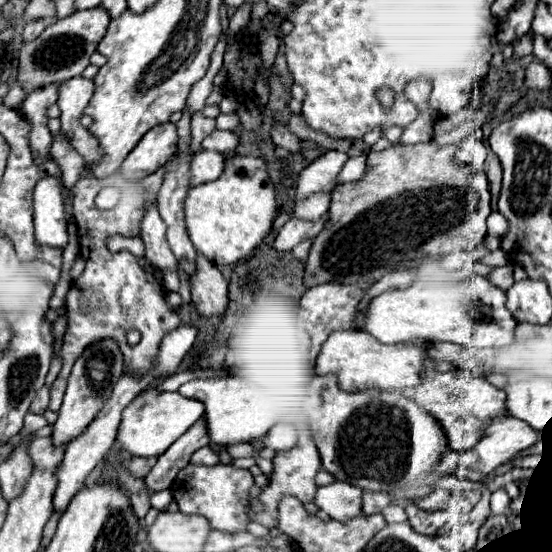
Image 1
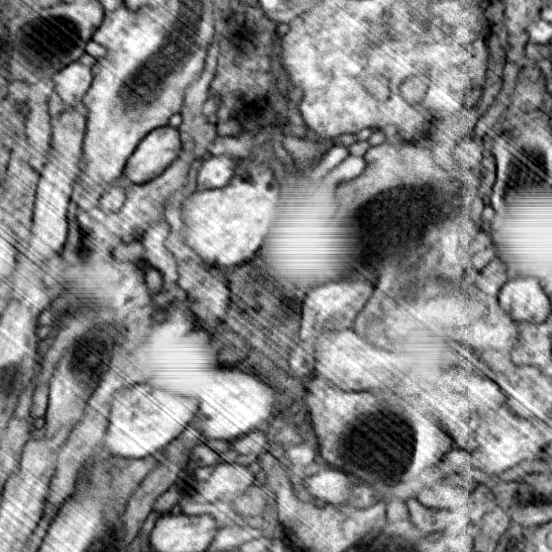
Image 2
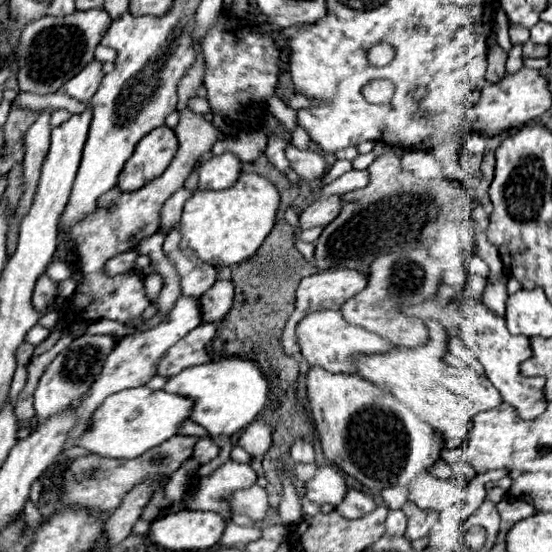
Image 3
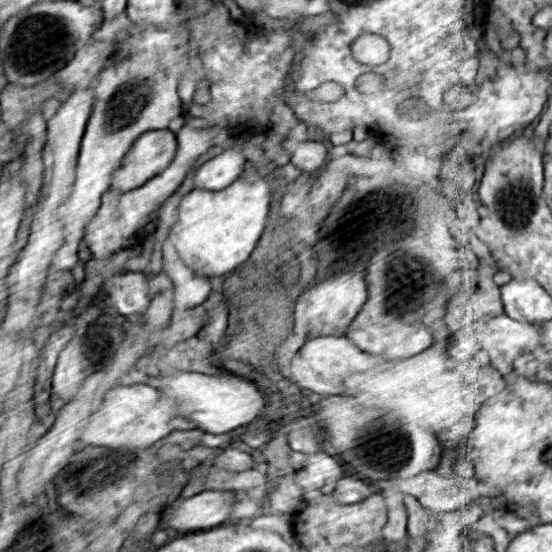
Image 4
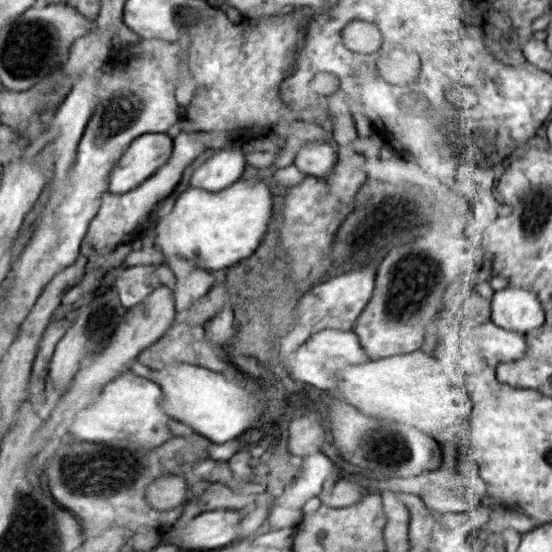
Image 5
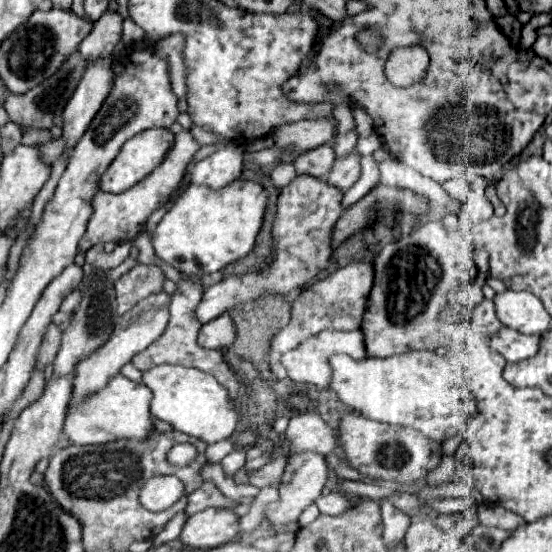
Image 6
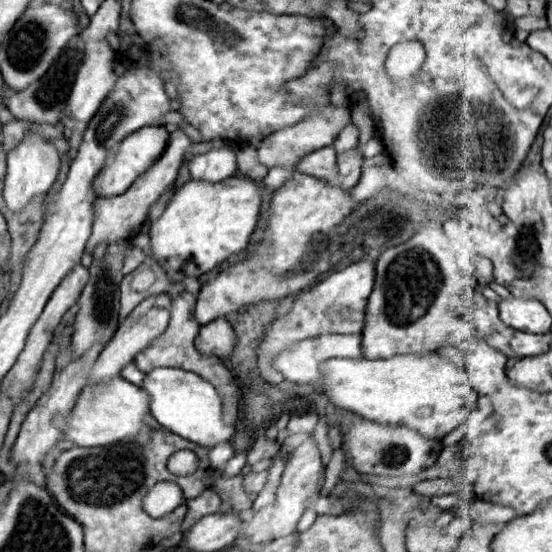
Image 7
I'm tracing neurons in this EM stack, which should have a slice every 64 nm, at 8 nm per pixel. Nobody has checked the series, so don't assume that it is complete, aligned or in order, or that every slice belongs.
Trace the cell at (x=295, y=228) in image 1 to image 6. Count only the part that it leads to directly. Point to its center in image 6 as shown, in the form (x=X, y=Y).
(x=346, y=171)

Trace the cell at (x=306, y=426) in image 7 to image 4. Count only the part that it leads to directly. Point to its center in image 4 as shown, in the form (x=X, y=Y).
(x=303, y=441)

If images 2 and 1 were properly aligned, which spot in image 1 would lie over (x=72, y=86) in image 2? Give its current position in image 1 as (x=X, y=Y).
(x=74, y=98)

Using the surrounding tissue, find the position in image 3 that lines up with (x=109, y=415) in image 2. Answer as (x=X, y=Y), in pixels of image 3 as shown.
(x=100, y=420)

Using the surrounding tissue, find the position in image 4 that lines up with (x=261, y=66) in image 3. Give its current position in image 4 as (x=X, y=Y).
(x=265, y=71)

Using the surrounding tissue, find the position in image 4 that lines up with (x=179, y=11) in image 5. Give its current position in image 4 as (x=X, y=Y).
(x=180, y=4)

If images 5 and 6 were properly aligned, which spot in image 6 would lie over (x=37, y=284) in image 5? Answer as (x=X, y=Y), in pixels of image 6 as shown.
(x=34, y=288)

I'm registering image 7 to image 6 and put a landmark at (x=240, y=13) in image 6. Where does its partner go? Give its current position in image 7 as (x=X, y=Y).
(x=235, y=15)

